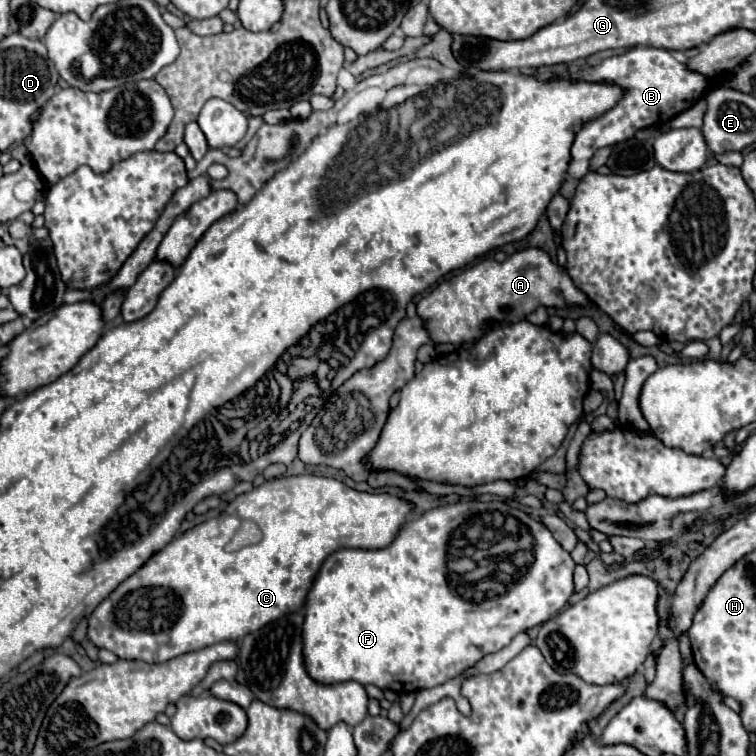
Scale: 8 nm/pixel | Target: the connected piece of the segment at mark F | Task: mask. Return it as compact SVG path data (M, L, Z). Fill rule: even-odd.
M461 501L421 513L407 521L393 543L383 549L339 549L325 559L305 603L303 657L311 679L323 685L357 681L395 693L431 689L465 673L485 655L501 651L517 633L545 623L565 607L573 595L575 563L551 531L541 521L503 501L477 501L477 511L479 507L493 507L493 531L499 539L509 539L509 557L501 557L501 581L477 581L475 589L467 583L469 589L463 595L445 567L447 539L455 527L475 513L473 503Z

